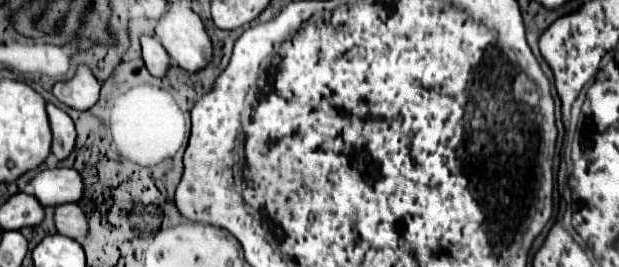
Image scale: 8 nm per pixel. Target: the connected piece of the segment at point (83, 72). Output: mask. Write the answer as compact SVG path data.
M79 65L71 79L53 85L53 95L65 105L77 111L85 111L97 103L99 89L101 85L93 75L93 71L87 65Z

